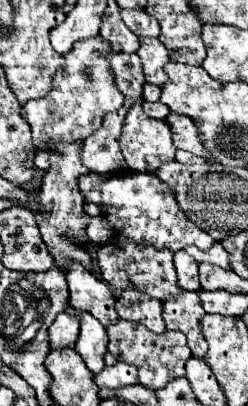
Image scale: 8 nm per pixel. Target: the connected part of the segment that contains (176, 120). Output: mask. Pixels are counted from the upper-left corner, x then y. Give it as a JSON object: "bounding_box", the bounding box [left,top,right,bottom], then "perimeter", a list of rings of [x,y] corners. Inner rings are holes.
{"bounding_box":[166,113,212,161],"perimeter":[[[170,113],[166,117],[166,123],[172,131],[172,141],[174,141],[174,147],[176,149],[184,149],[184,151],[190,151],[206,161],[212,161],[212,153],[204,147],[202,139],[200,139],[200,133],[198,133],[198,127],[196,123],[186,117],[186,115],[178,115],[178,113]]]}

